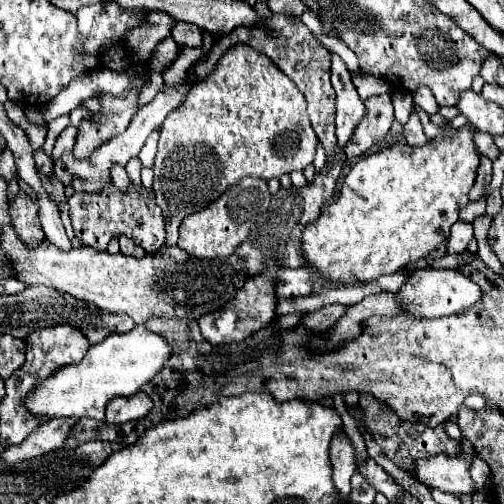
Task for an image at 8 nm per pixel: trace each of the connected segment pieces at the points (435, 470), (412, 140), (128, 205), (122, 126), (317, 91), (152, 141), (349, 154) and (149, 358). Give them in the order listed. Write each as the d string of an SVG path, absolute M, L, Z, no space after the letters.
M462 439L462 451L460 455L432 455L428 459L418 459L414 473L420 483L424 483L430 489L440 489L446 493L452 493L456 497L462 497L464 493L474 493L474 481L470 479L470 465L474 461L476 453L468 439Z
M412 113L408 123L404 125L404 137L406 137L408 145L426 145L428 143L428 139L426 139L426 135L422 131L422 123L420 123L416 113Z
M108 185L100 193L74 193L68 199L68 207L76 239L98 251L106 251L108 241L112 237L120 237L122 233L132 237L134 243L142 245L146 253L154 253L166 243L164 215L144 187L130 187L130 191L122 193L114 185Z
M132 89L130 95L120 95L120 99L110 93L98 93L100 111L94 113L92 119L82 119L74 155L78 159L86 159L96 147L124 133L132 115L138 111L138 95L140 89Z
M272 15L272 17L262 17L262 21L258 23L258 27L246 29L246 27L236 27L230 35L218 37L214 47L206 53L206 61L198 63L194 67L194 79L202 81L216 65L216 61L224 55L224 51L236 43L246 43L250 47L254 47L256 51L264 53L266 57L270 57L288 77L294 79L294 83L298 85L298 89L302 91L302 95L308 101L308 117L312 123L312 129L318 137L318 141L324 145L326 149L326 157L328 161L332 161L332 153L336 147L336 129L334 129L334 91L330 85L330 51L314 39L312 31L298 19L298 17L286 17L286 15Z
M154 131L148 141L144 143L142 151L140 151L140 163L142 167L152 167L154 165L154 155L156 155L156 145L158 145L158 131Z
M372 97L372 99L366 99L364 105L366 105L368 113L360 121L360 125L356 127L350 143L344 149L348 161L352 161L354 157L358 157L362 153L366 153L376 143L380 143L386 137L392 121L394 121L392 99Z
M136 325L128 333L112 333L102 343L92 345L80 363L58 367L48 379L36 383L36 387L24 399L24 407L30 415L40 419L40 423L60 417L90 417L104 421L106 403L118 395L136 393L162 369L170 355L172 347L166 343L166 339L150 333L144 325Z

